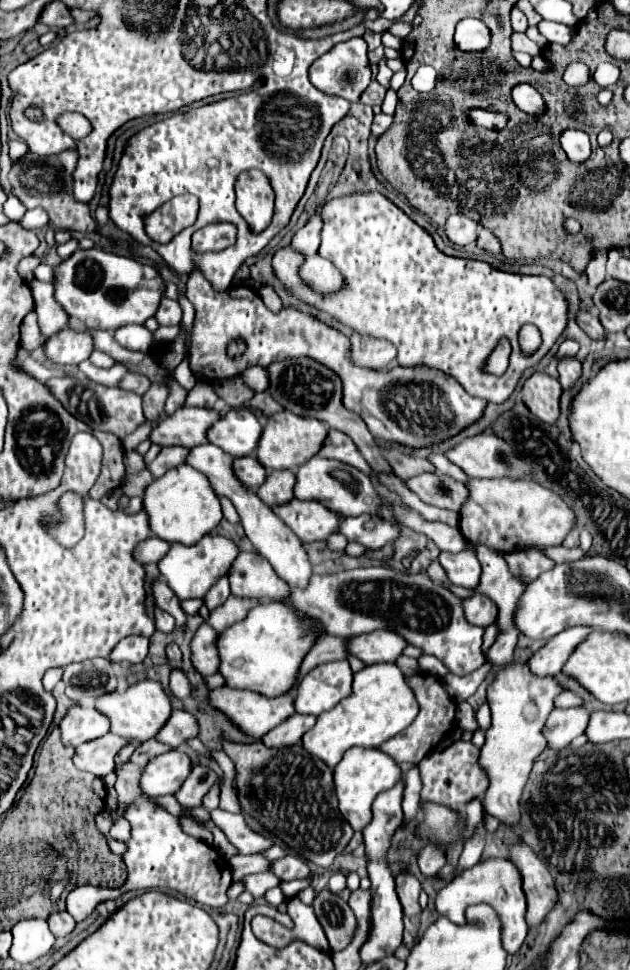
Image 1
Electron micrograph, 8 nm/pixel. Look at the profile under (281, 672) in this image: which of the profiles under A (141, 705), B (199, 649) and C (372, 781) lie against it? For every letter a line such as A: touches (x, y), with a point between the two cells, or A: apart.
A: apart
B: touches (218, 652)
C: apart

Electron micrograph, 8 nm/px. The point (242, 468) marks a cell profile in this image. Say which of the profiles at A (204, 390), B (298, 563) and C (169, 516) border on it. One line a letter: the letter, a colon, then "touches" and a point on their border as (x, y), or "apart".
A: apart
B: touches (239, 478)
C: apart

